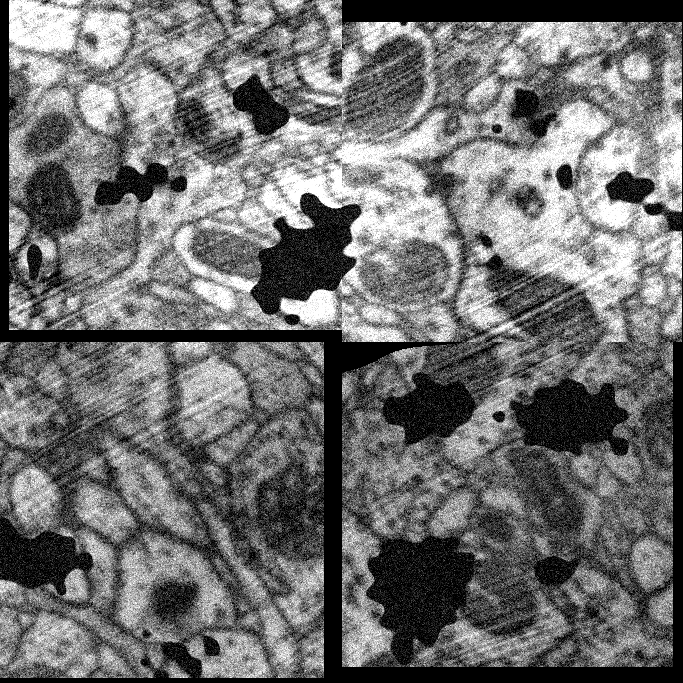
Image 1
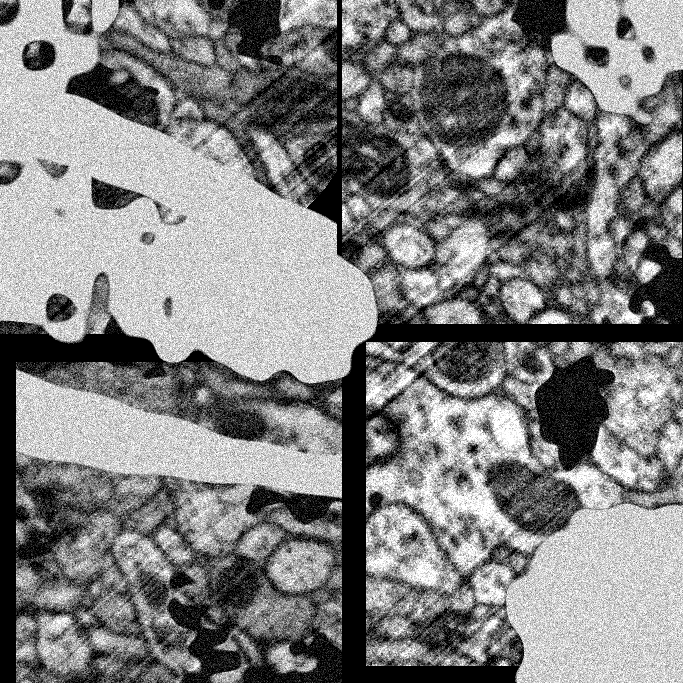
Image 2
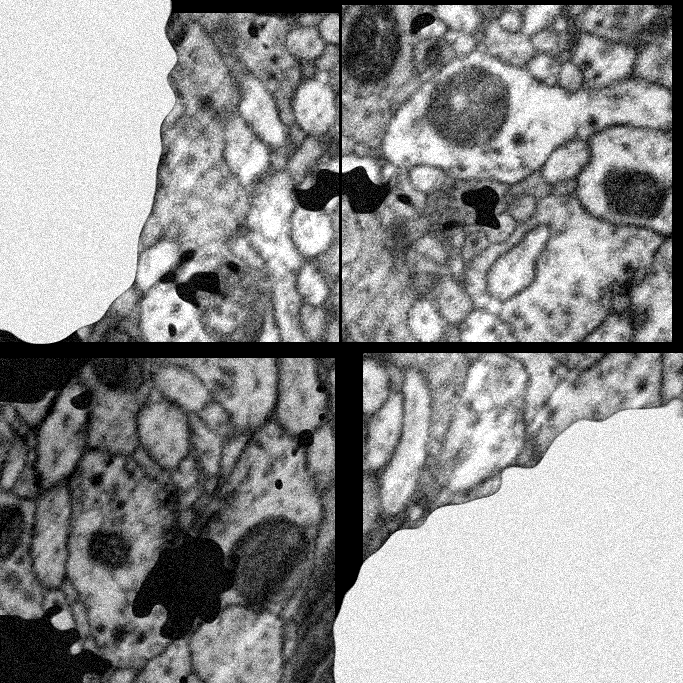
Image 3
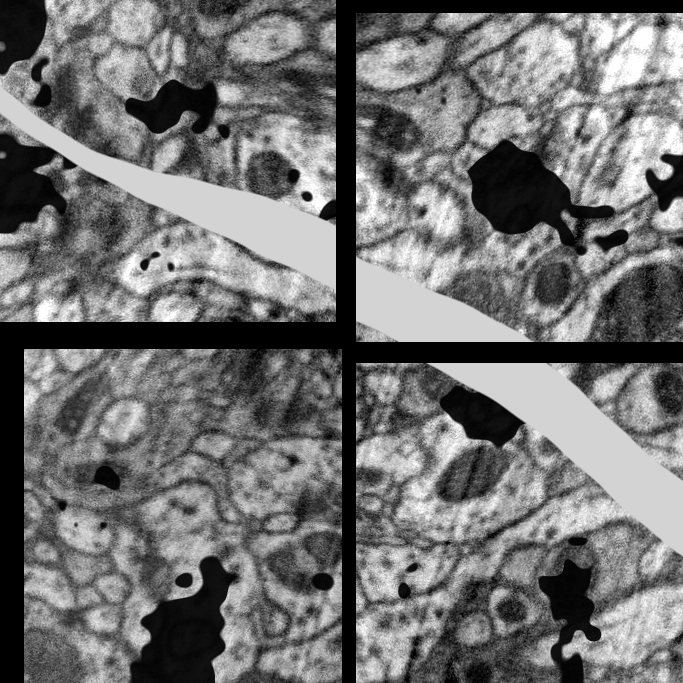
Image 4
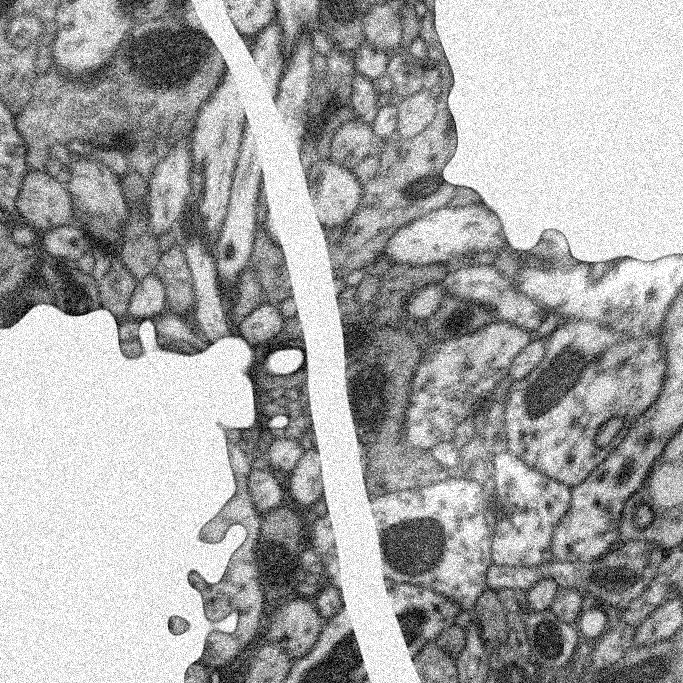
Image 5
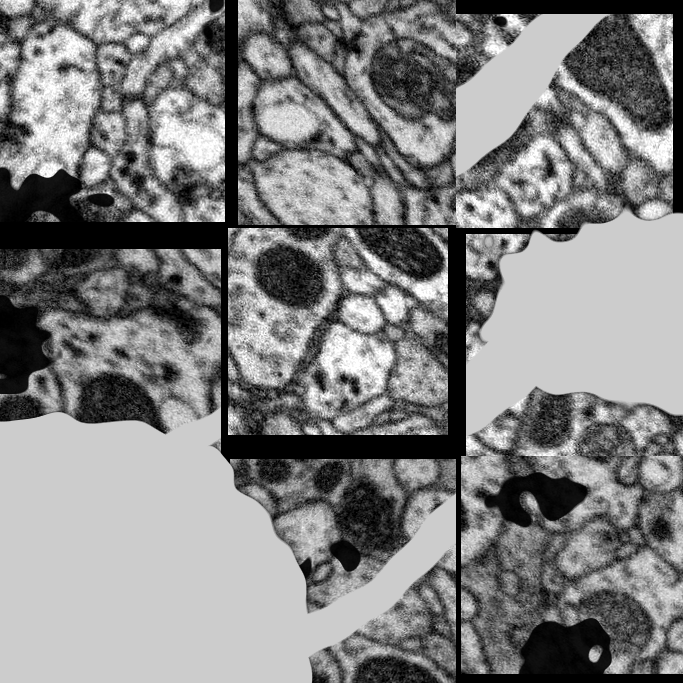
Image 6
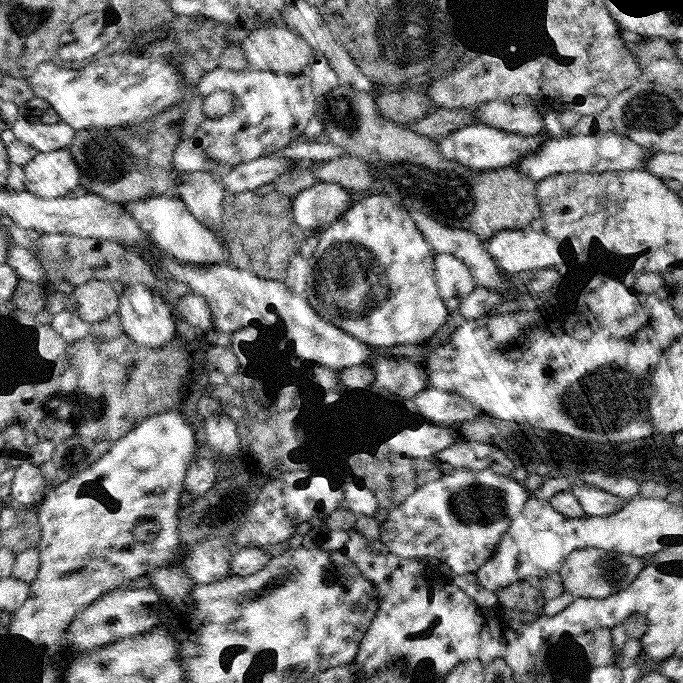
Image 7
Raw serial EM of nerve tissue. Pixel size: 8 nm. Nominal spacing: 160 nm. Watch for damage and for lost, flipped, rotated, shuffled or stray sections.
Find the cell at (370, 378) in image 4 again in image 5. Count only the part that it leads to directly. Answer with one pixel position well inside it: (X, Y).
(265, 493)

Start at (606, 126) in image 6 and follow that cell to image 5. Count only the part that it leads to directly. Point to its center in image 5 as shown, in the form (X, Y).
(566, 606)

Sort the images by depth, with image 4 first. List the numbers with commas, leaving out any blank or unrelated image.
4, 5, 7, 3, 2, 1, 6

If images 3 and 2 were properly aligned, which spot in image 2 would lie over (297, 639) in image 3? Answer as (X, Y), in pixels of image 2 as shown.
(200, 106)

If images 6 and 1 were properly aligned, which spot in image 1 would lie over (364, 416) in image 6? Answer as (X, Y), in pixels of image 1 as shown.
(248, 437)

